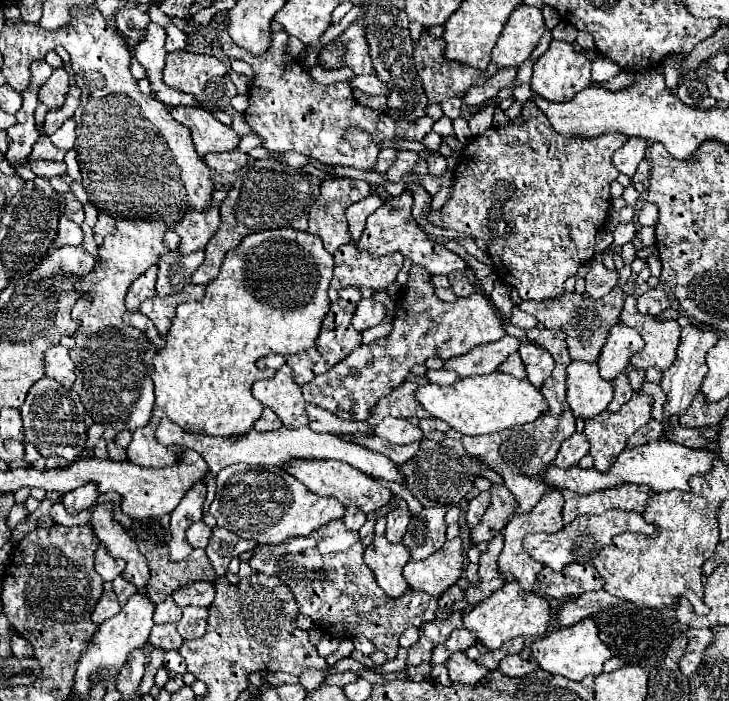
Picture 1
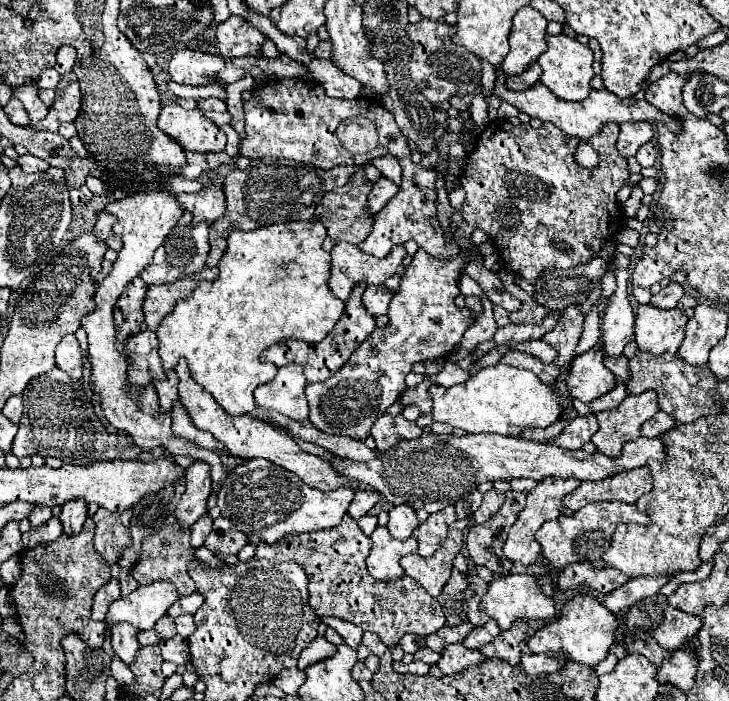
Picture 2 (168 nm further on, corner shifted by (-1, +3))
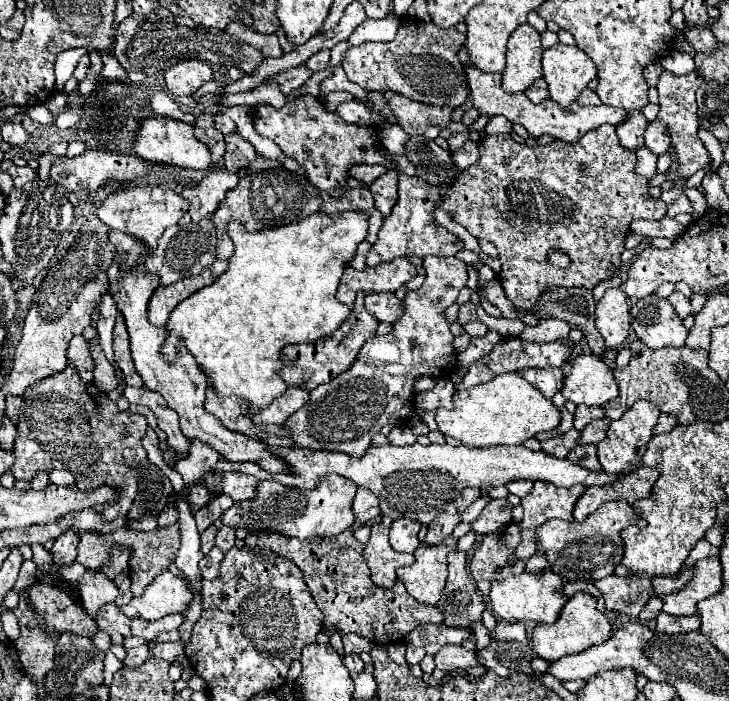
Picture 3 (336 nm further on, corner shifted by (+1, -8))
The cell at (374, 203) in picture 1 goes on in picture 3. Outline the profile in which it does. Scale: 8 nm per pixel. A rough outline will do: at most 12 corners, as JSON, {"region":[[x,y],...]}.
{"region":[[397,172],[369,184],[377,210],[387,218],[397,202]]}

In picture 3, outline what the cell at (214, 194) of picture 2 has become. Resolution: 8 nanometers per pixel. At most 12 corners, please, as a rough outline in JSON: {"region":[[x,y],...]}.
{"region":[[211,172],[185,188],[193,222],[211,218],[239,174]]}

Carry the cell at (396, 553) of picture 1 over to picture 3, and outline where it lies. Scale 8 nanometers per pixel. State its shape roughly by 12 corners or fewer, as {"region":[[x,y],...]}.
{"region":[[381,524],[373,526],[363,556],[375,586],[393,588],[395,570],[413,554],[393,550]]}

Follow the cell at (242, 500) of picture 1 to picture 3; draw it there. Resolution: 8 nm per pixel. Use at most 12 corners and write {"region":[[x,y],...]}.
{"region":[[261,480],[221,522],[299,540],[351,528],[355,484],[315,490]]}

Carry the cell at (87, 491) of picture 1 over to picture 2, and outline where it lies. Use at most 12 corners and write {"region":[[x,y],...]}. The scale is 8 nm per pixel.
{"region":[[83,499],[63,505],[59,521],[65,535],[75,535],[87,519]]}

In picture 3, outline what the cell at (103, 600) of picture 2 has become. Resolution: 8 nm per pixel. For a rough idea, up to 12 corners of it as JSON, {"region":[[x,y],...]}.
{"region":[[85,570],[79,580],[81,604],[97,612],[115,602],[119,590],[101,570]]}

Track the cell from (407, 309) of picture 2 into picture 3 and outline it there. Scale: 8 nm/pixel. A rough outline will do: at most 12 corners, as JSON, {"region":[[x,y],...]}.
{"region":[[423,258],[425,282],[385,336],[311,390],[287,428],[301,448],[361,458],[413,414],[415,378],[449,376],[445,310],[459,258]]}

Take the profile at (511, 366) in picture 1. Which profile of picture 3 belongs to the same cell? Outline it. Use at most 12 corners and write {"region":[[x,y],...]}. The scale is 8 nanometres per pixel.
{"region":[[527,368],[519,372],[545,396],[563,386],[561,368]]}

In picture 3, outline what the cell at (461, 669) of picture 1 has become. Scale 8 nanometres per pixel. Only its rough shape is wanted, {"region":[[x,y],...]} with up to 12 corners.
{"region":[[445,646],[435,654],[431,676],[441,680],[447,672],[477,666],[473,650]]}

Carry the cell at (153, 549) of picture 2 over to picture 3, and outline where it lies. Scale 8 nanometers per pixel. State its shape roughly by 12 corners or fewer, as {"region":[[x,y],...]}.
{"region":[[179,526],[133,532],[115,544],[131,550],[131,592],[141,596],[175,560]]}

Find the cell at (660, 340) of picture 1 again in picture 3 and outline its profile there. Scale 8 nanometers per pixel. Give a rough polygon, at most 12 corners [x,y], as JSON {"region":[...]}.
{"region":[[665,298],[631,308],[637,338],[651,350],[681,348],[689,332]]}

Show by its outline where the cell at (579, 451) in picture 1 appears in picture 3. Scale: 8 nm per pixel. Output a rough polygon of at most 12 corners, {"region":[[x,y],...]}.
{"region":[[609,418],[589,422],[577,444],[605,440]]}

